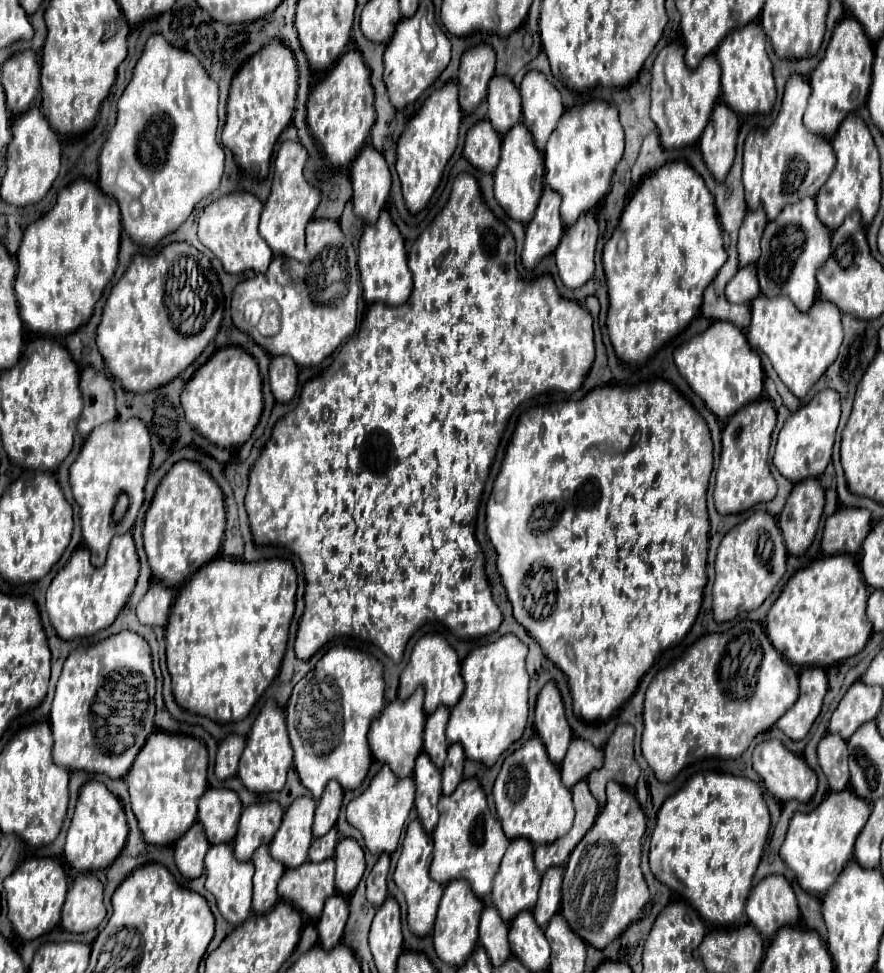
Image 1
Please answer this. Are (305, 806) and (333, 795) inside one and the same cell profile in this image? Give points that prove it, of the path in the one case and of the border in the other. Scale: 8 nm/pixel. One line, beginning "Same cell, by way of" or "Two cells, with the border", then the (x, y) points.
Two cells, with the border (314, 838), (312, 833), (312, 827), (314, 824), (314, 813), (316, 810), (317, 802)

